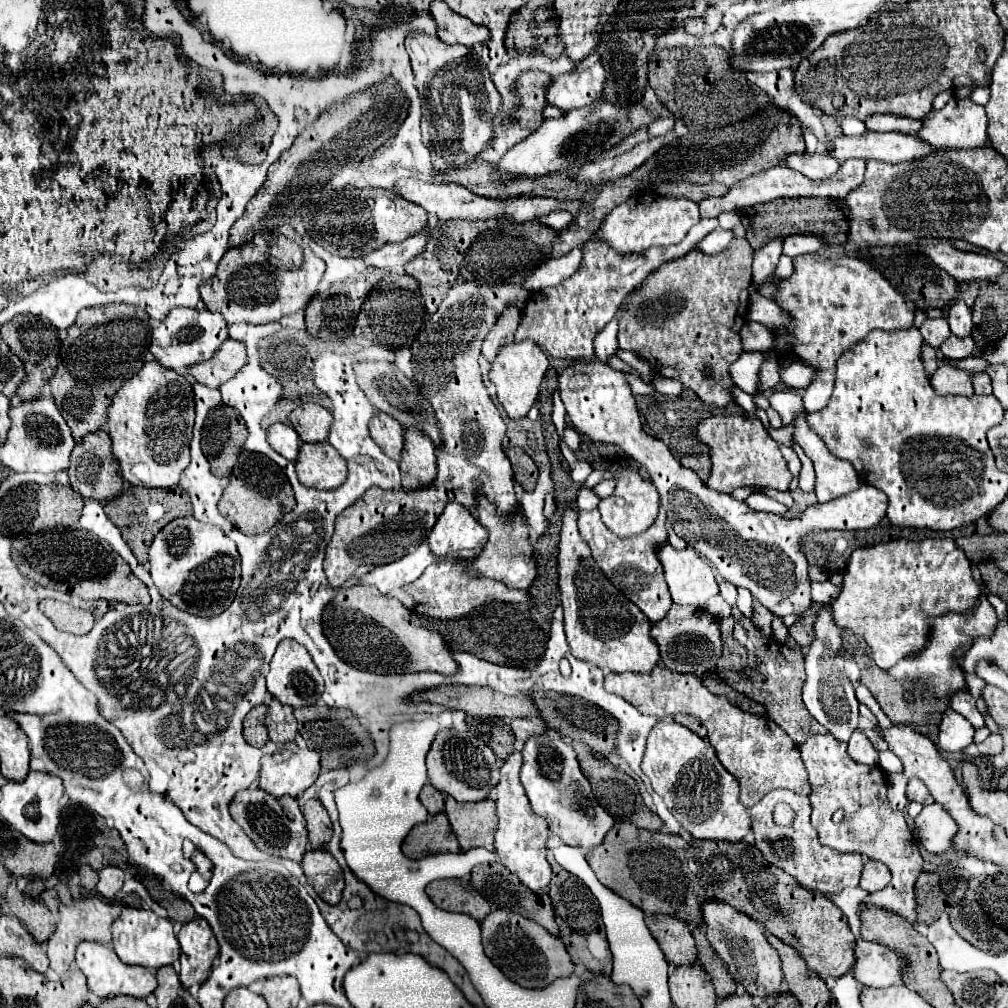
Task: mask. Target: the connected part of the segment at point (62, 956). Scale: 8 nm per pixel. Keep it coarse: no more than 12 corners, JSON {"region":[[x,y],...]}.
{"region":[[96,893],[58,905],[44,943],[50,967],[68,973],[84,939],[110,943],[120,903]]}

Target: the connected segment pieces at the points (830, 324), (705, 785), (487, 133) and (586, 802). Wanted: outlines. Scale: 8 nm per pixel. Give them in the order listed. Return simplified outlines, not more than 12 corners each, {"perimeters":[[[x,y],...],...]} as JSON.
{"perimeters":[[[796,257],[776,303],[760,389],[780,355],[820,369],[806,411],[826,407],[842,351],[908,329],[912,307],[858,257]],[[660,721],[642,769],[696,839],[742,841],[750,815],[714,747]],[[406,37],[436,171],[494,141],[502,97],[480,55]],[[558,733],[524,743],[522,785],[566,845],[600,845],[614,819]]]}

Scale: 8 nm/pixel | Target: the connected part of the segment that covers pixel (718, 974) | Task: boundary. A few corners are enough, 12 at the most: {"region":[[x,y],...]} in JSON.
{"region":[[692,929],[698,961],[704,965],[718,997],[736,991],[726,963],[714,953],[704,931]]}

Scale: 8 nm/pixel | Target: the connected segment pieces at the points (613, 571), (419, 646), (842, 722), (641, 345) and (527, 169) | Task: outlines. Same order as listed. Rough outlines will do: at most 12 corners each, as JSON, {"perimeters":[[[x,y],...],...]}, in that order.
{"perimeters":[[[598,509],[578,529],[594,563],[652,621],[672,599],[658,563],[666,513],[620,539]],[[342,589],[322,627],[376,671],[458,673],[438,631],[378,589]],[[832,609],[816,613],[804,705],[838,741],[858,727]],[[752,247],[652,271],[620,349],[704,403],[734,401]],[[604,99],[514,145],[502,179],[576,171],[656,117]]]}

